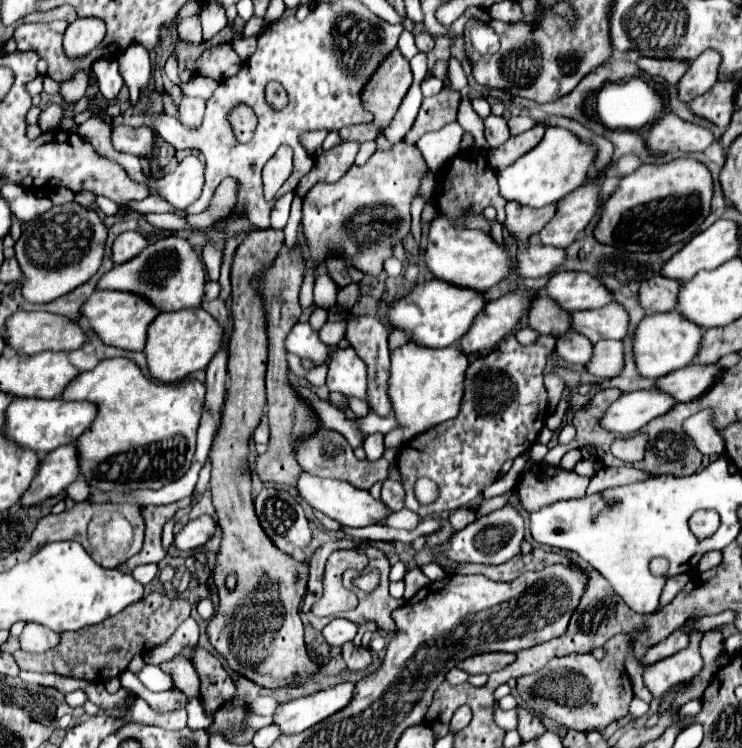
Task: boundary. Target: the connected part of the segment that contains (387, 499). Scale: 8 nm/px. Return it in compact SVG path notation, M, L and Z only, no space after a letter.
M386 480L382 484L382 502L388 506L390 512L398 512L404 508L404 488L396 480Z

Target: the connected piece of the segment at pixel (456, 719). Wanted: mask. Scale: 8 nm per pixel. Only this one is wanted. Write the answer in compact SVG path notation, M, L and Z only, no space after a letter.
M460 706L460 708L454 712L452 722L450 722L452 732L458 732L458 730L462 730L464 726L468 726L470 720L472 720L472 710L468 710L468 706Z

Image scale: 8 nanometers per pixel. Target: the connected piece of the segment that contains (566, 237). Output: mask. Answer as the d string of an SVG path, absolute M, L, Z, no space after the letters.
M590 180L584 182L578 190L558 202L554 218L540 232L542 244L568 248L574 242L576 234L582 232L592 216L600 212L600 206L602 204L598 200L598 186Z

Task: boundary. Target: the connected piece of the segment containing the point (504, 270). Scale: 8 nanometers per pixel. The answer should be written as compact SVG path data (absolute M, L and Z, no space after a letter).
M436 216L430 224L424 260L426 268L432 272L434 278L480 292L490 290L494 284L502 282L508 276L510 264L514 264L508 260L506 244L498 246L492 236L480 230L456 230L452 224L444 220L444 216Z

